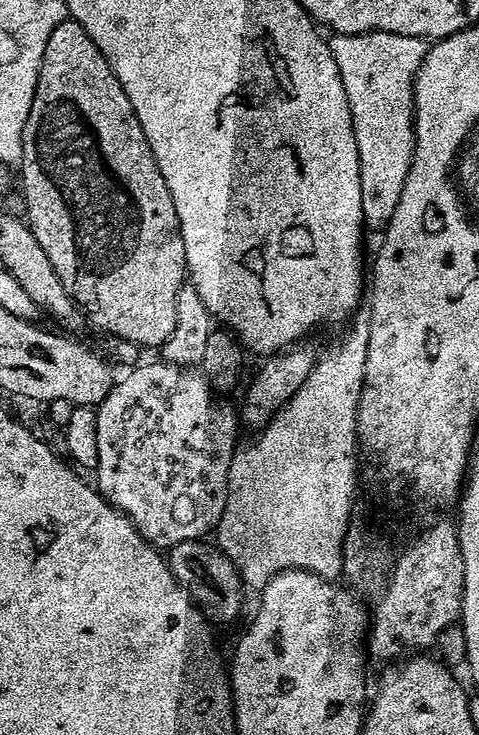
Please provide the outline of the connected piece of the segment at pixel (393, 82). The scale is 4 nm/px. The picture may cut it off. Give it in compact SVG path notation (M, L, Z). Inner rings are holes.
M363 32L362 34L336 34L328 40L328 49L338 62L338 74L342 74L342 86L352 115L354 138L358 142L358 170L362 186L362 214L369 229L383 230L388 227L398 198L402 198L402 186L406 186L406 174L410 174L414 137L412 134L412 85L426 58L429 41L418 36L399 36L393 32Z

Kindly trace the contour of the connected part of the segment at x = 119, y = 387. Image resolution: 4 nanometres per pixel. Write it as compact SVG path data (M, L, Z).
M140 362L135 365L124 377L113 383L112 389L106 394L106 398L96 408L98 418L98 466L94 470L94 487L107 504L112 504L124 516L128 516L130 522L136 529L147 538L151 544L161 550L171 550L178 542L187 540L199 540L207 537L215 529L220 521L222 510L228 501L228 475L232 458L238 451L236 444L236 424L238 428L238 412L235 407L228 404L219 404L212 400L214 389L207 376L199 367L180 367L176 364L157 362L158 364L144 364Z

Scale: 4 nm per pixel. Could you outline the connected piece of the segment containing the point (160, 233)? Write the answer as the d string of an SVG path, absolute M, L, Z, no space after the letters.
M65 18L64 21L53 30L50 34L50 40L46 42L46 52L42 58L42 66L38 74L38 86L34 94L34 102L30 106L30 114L26 118L26 126L22 134L22 158L18 165L18 171L20 171L20 184L24 187L24 204L28 207L28 216L26 215L28 228L34 234L34 238L38 238L38 246L42 246L42 250L46 250L46 258L50 258L50 266L54 266L54 270L58 274L62 286L66 286L66 290L72 295L72 301L82 309L83 315L87 317L87 319L88 316L92 319L94 327L101 328L104 332L109 332L112 338L116 340L129 340L130 342L139 344L141 349L144 350L148 350L148 348L154 348L154 350L159 349L174 329L175 299L178 296L180 288L186 284L186 269L188 266L186 246L182 242L178 214L174 210L174 198L170 198L170 189L166 187L166 178L162 178L162 170L158 170L158 162L154 162L154 154L150 150L150 142L146 142L146 134L142 134L142 126L138 122L138 114L134 114L134 106L130 106L130 98L126 98L126 90L122 90L122 82L118 82L114 70L110 70L110 62L106 62L102 50L98 50L98 46L94 46L90 34L86 34L84 27L74 19Z

